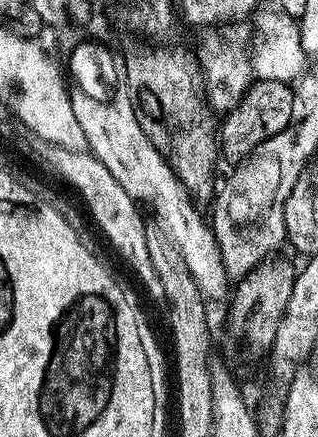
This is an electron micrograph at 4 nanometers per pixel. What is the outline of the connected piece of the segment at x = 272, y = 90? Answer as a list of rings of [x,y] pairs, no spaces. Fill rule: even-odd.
[[[255,78],[250,84],[250,88],[240,97],[240,101],[230,111],[225,112],[223,123],[220,123],[220,155],[223,160],[227,159],[230,165],[237,165],[251,155],[256,149],[256,145],[260,145],[264,141],[268,141],[268,137],[276,137],[276,133],[280,133],[280,129],[284,129],[288,125],[288,121],[292,119],[292,97],[294,96],[294,88],[290,83],[281,83],[275,79],[259,79]]]

